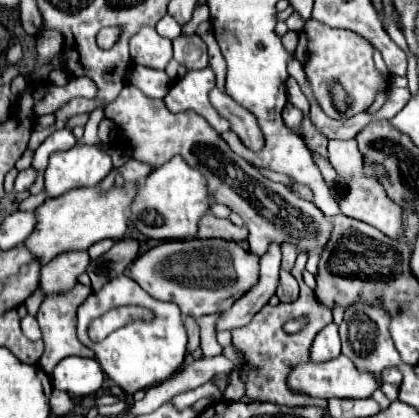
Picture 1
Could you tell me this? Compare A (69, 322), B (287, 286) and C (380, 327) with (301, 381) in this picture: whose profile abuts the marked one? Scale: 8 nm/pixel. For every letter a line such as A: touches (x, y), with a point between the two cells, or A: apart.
A: apart
B: apart
C: touches (353, 363)

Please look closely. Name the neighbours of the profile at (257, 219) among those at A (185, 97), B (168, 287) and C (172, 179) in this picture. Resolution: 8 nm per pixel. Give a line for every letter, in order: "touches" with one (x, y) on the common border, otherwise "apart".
A: touches (195, 113)
B: touches (254, 253)
C: touches (191, 167)

